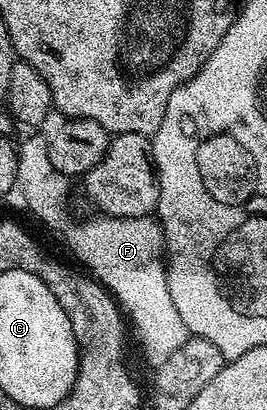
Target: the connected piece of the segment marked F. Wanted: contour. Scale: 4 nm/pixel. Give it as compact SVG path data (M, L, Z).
M95 216L70 226L64 237L73 255L92 272L89 274L115 297L123 316L130 322L131 332L132 329L136 332L145 359L151 363L165 361L188 341L190 334L174 307L174 299L170 299L168 274L162 260L164 230L159 220L151 216Z

